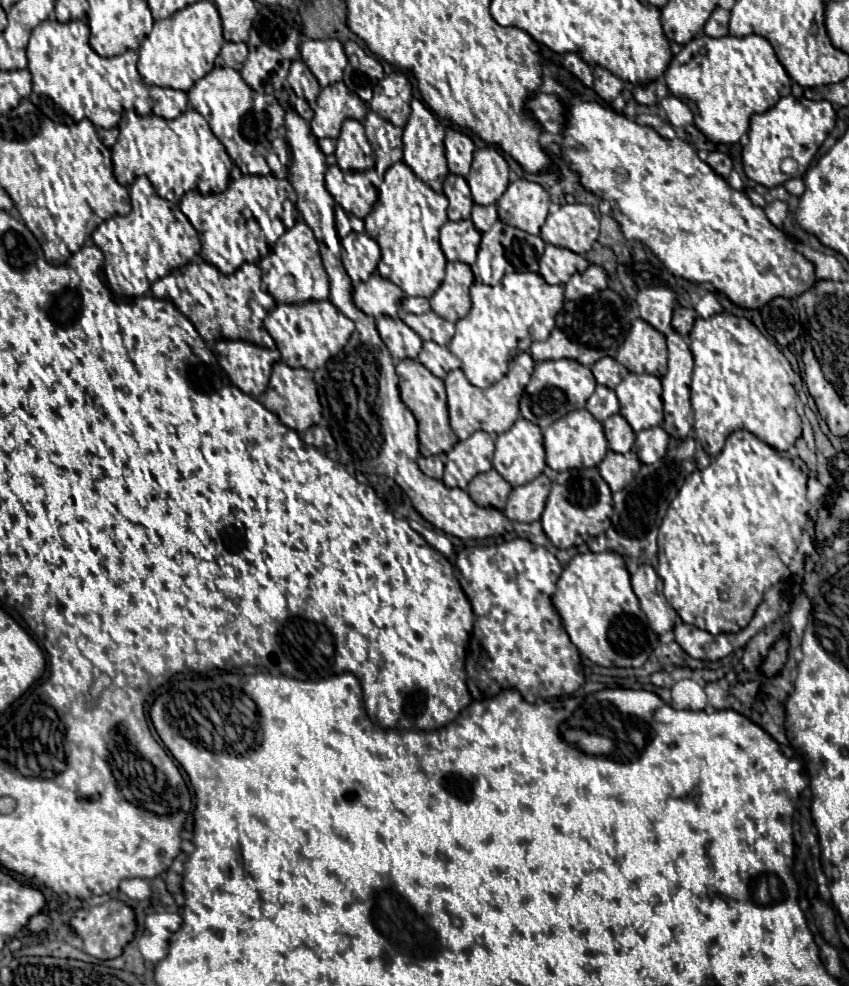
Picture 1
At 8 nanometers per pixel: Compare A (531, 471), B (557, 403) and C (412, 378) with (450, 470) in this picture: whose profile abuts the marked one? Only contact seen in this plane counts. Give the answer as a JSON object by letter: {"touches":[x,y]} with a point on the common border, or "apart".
{"A":{"touches":[493,451]},"B":"apart","C":{"touches":[451,449]}}

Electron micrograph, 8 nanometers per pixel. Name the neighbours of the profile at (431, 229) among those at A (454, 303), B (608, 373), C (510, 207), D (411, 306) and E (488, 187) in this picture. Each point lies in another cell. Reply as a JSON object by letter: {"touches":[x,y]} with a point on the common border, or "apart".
{"A":{"touches":[441,281]},"B":"apart","C":"apart","D":{"touches":[417,296]},"E":"apart"}

